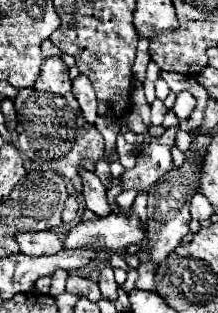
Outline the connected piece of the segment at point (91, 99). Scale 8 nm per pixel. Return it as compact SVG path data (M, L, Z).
M79 74L75 80L73 80L73 94L81 106L81 112L83 112L83 118L89 122L89 124L95 124L95 118L97 118L97 98L95 98L95 92L93 92L93 86L89 82L87 76Z

